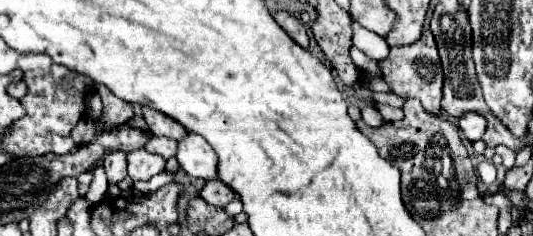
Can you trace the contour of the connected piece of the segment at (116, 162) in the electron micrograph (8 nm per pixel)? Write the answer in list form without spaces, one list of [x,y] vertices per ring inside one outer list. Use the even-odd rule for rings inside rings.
[[[117,150],[117,152],[109,152],[103,160],[103,168],[107,174],[107,180],[111,184],[121,182],[127,176],[127,160],[125,160],[125,152]]]

